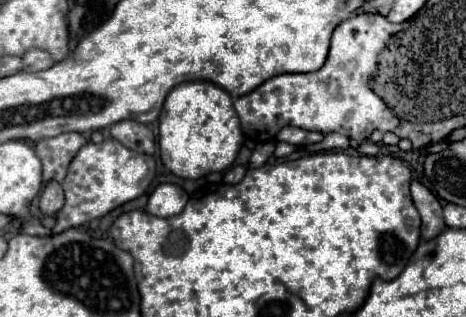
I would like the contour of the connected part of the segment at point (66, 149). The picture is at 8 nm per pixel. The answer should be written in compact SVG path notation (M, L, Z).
M67 132L67 134L39 140L35 146L35 154L41 158L43 164L43 184L51 180L63 182L71 160L85 144L87 138L79 132Z

